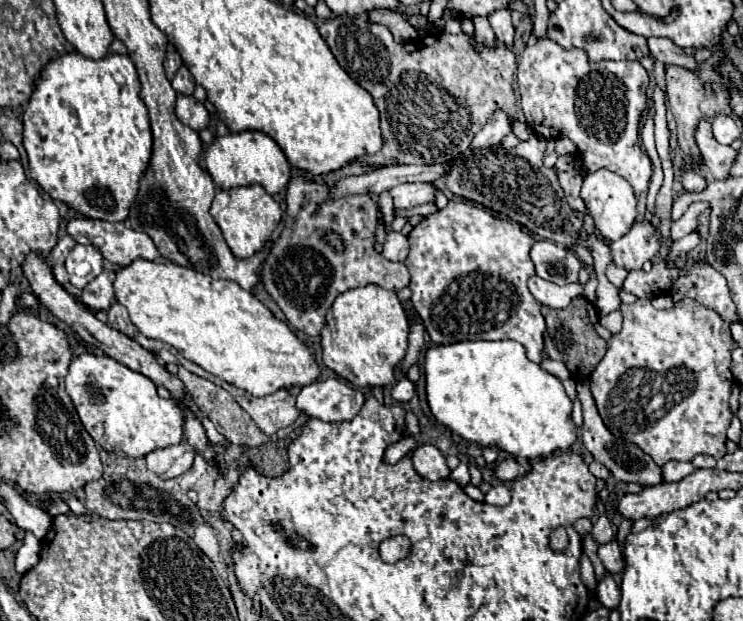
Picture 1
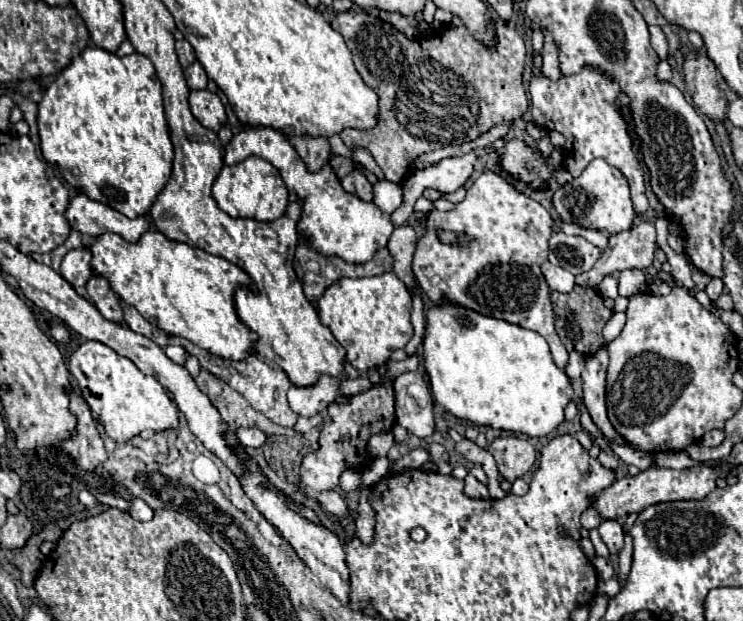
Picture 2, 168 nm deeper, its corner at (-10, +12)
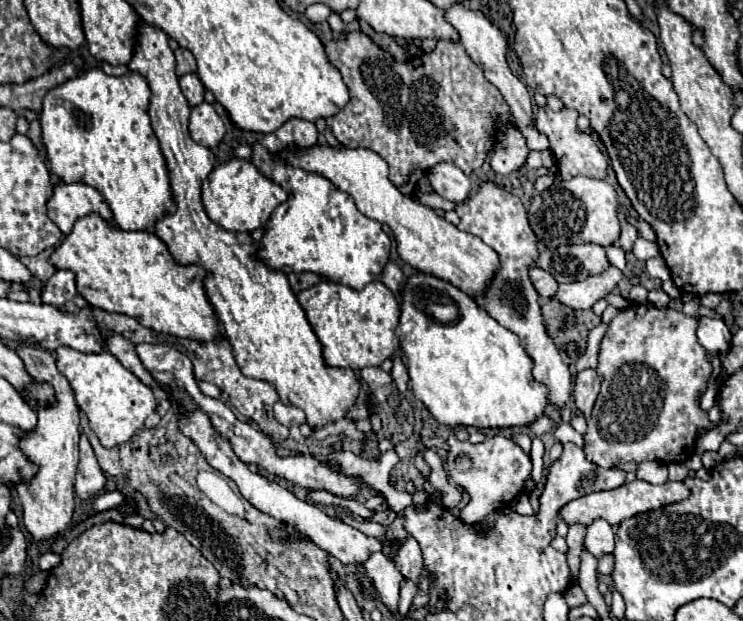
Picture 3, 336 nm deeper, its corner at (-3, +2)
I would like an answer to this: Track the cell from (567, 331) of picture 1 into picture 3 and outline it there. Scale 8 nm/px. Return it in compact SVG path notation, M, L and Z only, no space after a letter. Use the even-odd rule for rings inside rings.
M556 300L542 304L542 316L546 332L566 364L574 364L584 354L588 332L600 324L600 316L592 310L572 310Z

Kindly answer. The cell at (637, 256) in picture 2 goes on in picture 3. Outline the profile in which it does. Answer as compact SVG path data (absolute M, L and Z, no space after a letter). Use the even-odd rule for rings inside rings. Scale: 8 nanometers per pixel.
M610 266L604 274L586 278L584 282L560 284L558 292L552 298L570 306L572 310L586 310L592 308L592 304L598 302L600 298L606 298L622 278L624 272L620 272L616 266Z

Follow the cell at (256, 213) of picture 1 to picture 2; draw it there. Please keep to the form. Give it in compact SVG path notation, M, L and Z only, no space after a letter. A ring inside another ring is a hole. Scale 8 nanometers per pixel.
M249 156L243 164L223 166L221 174L213 184L213 198L217 206L227 212L231 218L251 218L259 222L273 222L277 220L287 204L289 204L289 190L285 188L279 172L265 160L257 156Z

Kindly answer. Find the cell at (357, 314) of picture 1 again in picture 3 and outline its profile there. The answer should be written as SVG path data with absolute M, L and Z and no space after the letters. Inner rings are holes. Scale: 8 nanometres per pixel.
M322 280L298 292L296 298L322 344L322 356L328 366L352 370L362 370L364 366L380 366L400 346L396 338L400 306L394 294L380 280L370 282L360 292L336 282Z

